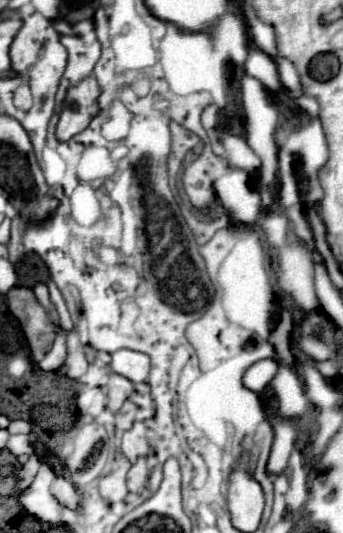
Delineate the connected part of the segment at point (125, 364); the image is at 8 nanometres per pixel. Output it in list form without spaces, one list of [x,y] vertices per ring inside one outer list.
[[[121,349],[111,355],[111,369],[133,383],[143,383],[149,375],[149,357],[145,353]]]

